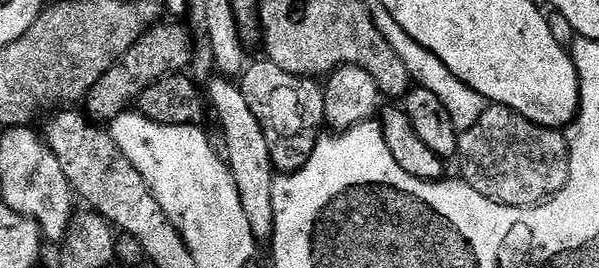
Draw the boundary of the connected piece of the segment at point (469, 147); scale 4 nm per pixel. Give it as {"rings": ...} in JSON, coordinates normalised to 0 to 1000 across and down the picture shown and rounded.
{"rings":[[[833,388],[813,396],[801,455],[766,504],[761,597],[771,608],[770,668],[788,694],[788,709],[821,754],[856,776],[891,776],[898,761],[910,761],[935,709],[942,709],[952,646],[952,563],[943,504],[933,481],[905,478],[895,455]]]}

